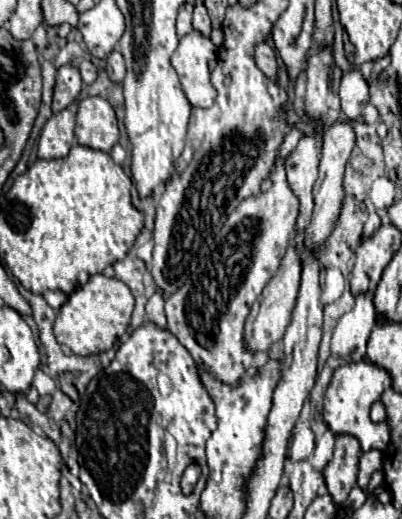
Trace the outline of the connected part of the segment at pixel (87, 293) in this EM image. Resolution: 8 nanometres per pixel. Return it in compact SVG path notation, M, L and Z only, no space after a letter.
M104 274L92 276L84 286L68 296L68 302L60 308L54 322L56 340L68 346L78 356L100 354L114 346L114 342L126 332L134 310L134 296L130 288L118 278L106 278Z

